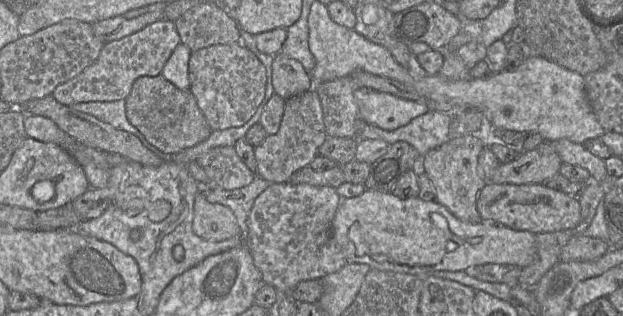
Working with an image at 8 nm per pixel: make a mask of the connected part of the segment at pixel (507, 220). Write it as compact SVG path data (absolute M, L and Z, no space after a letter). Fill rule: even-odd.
M487 182L477 197L477 210L483 221L495 222L513 230L533 234L575 229L581 220L577 197L544 184L495 184Z

